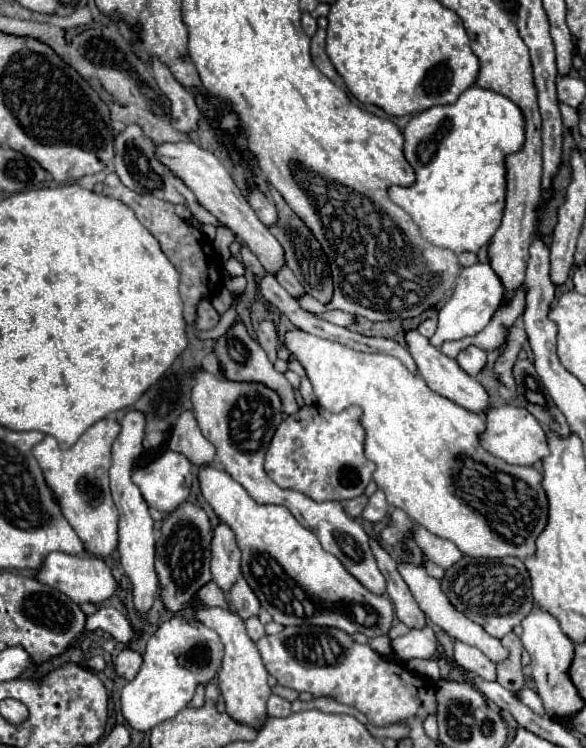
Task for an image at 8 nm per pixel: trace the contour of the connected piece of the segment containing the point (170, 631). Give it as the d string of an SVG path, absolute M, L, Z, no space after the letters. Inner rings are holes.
M170 618L150 636L144 652L144 664L136 678L122 688L120 710L130 728L150 732L164 720L174 718L186 708L198 684L214 678L222 664L222 642L218 634L202 624L190 624L184 618Z

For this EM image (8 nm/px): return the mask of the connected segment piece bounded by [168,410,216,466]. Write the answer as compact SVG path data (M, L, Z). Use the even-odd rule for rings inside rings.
M186 410L178 416L176 426L170 434L168 446L174 452L182 452L196 466L210 464L214 460L214 454L216 454L214 446L202 436L198 422L190 410Z

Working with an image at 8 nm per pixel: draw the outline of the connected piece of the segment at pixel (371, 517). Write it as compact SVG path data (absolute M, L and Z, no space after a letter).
M376 490L376 492L370 496L370 502L368 502L368 506L364 508L362 516L364 516L364 520L376 524L376 522L382 522L382 520L390 514L390 510L392 510L392 506L386 502L384 492L382 492L382 490Z

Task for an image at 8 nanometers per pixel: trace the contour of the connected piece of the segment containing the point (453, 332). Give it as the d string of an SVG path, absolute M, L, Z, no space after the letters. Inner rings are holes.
M488 262L486 264L474 264L474 266L468 266L468 268L462 268L450 300L440 308L440 314L438 314L438 330L430 338L430 342L436 348L440 348L446 340L460 340L460 338L478 334L492 320L492 316L500 308L502 298L504 298L502 282L494 274L494 270L490 268Z

